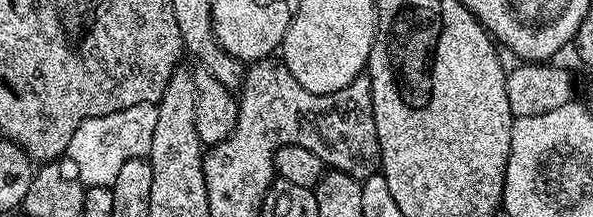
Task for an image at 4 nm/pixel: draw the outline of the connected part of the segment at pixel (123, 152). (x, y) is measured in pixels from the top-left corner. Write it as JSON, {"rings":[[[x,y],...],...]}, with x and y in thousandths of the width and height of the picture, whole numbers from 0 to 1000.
{"rings":[[[233,479],[218,488],[218,507],[197,507],[197,525],[177,525],[170,544],[150,544],[130,581],[123,636],[116,654],[110,705],[111,733],[121,737],[130,765],[133,829],[147,866],[157,857],[187,862],[197,820],[197,797],[204,788],[204,765],[219,737],[233,737],[246,724],[255,696],[258,654],[258,581],[265,581],[265,493],[258,479]]]}

